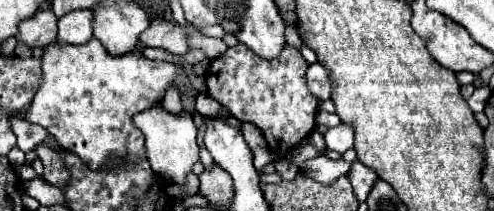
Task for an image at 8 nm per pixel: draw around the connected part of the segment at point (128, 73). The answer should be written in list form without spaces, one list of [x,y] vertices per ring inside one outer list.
[[[96,37],[84,45],[52,43],[44,49],[42,83],[30,101],[26,121],[42,125],[62,149],[76,153],[90,169],[100,169],[108,157],[134,161],[146,157],[146,151],[144,135],[134,127],[132,117],[154,107],[180,71],[172,63],[150,61],[138,51],[114,57]]]

